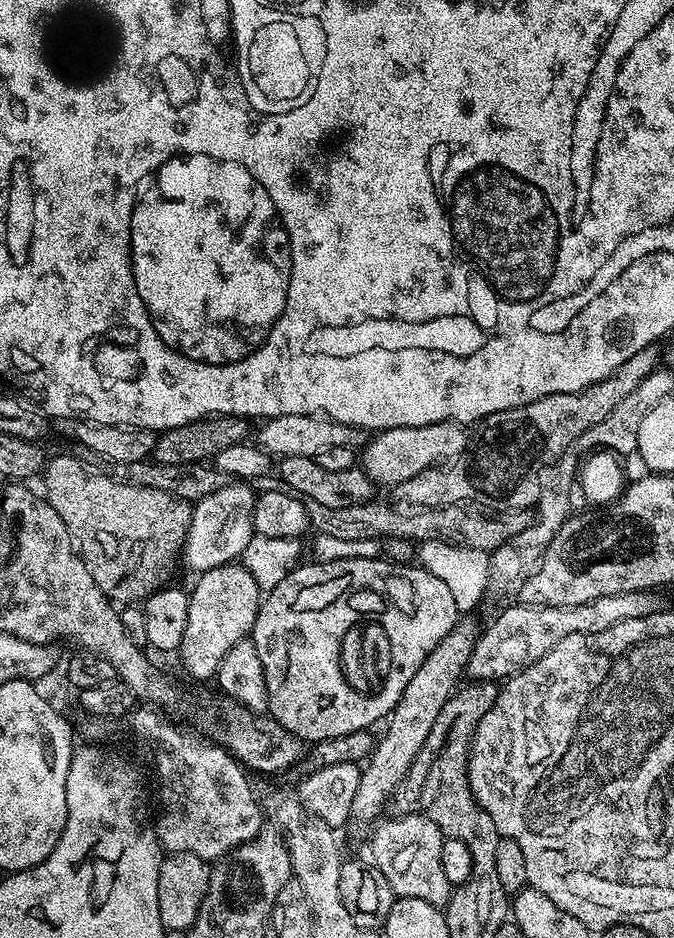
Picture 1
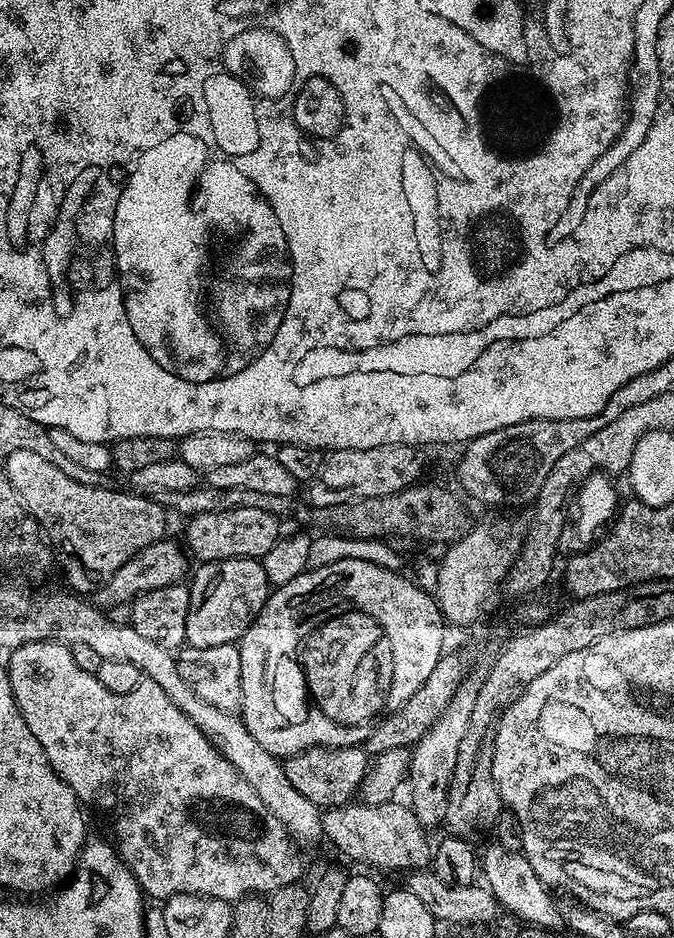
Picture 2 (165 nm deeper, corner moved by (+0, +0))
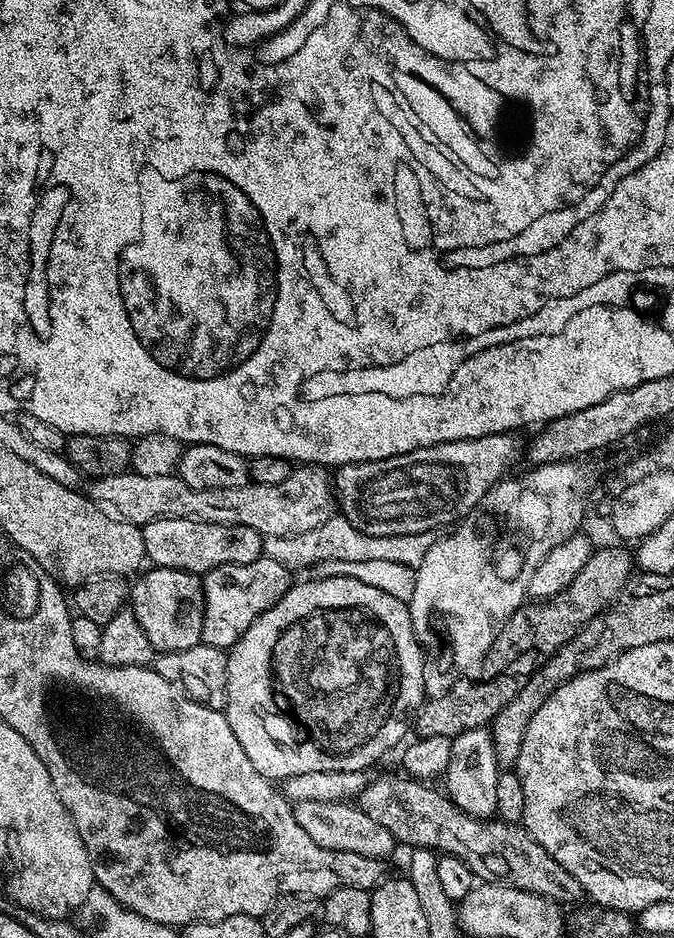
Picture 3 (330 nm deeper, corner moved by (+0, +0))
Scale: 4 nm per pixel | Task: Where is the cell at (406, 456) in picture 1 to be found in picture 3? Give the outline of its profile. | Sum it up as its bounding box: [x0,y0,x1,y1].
[86,466,338,537]

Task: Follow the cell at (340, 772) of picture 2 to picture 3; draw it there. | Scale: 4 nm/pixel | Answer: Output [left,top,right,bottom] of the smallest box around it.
[358,775,586,906]

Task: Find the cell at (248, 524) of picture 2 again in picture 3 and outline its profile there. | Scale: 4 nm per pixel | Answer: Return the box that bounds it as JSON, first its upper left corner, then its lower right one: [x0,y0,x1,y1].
[143,518,264,574]

